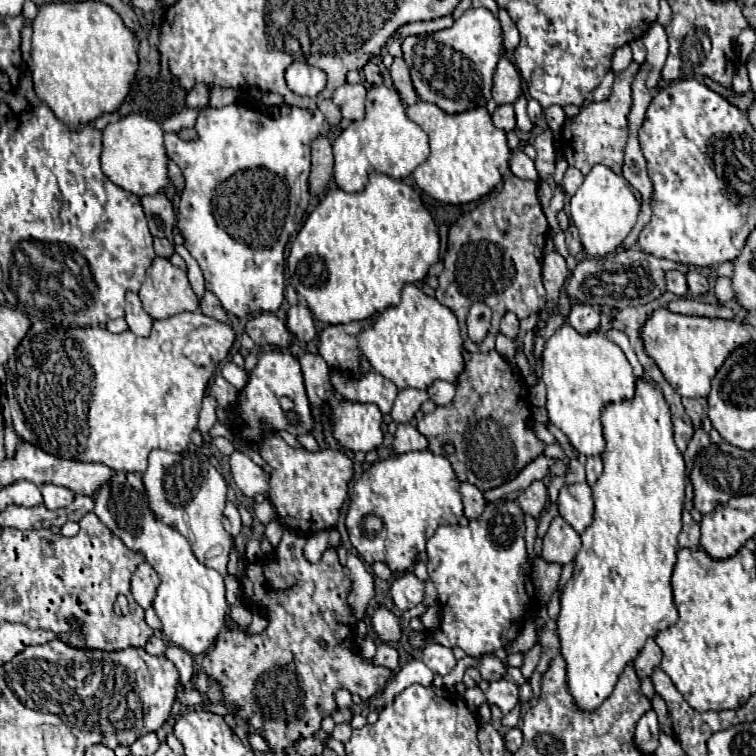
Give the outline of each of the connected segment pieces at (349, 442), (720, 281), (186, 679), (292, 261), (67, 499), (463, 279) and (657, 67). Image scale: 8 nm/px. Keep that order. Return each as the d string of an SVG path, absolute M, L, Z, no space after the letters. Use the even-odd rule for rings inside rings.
M339 400L331 404L331 428L337 444L351 452L371 452L383 442L383 414L375 404Z
M717 278L713 292L715 292L715 296L717 296L717 300L719 300L721 304L729 302L729 300L733 298L733 288L731 288L731 280L729 280L729 278Z
M171 644L171 646L167 646L165 656L167 656L167 658L175 664L175 668L179 670L181 684L183 684L183 686L189 686L191 676L193 676L193 658L191 658L191 654L185 652L183 648Z
M373 172L369 174L369 182L363 192L349 194L341 188L329 188L325 192L291 244L287 268L297 294L309 304L315 318L325 324L349 324L355 320L367 320L389 306L397 306L401 288L405 284L421 282L437 260L437 224L425 210L419 194L401 180Z
M41 484L39 490L41 490L41 494L43 494L45 506L47 506L47 508L53 508L53 510L57 510L57 508L67 508L67 506L73 502L73 498L75 498L75 494L73 494L69 488L65 488L65 486Z
M507 176L503 180L503 188L495 196L483 198L473 212L461 216L451 226L451 242L443 258L445 268L439 274L439 288L435 290L435 298L457 314L463 346L467 352L493 350L495 334L499 332L499 320L505 312L513 312L519 320L523 320L531 312L539 312L543 308L545 288L541 282L541 268L545 236L547 222L537 200L537 184L517 176ZM475 300L485 302L493 310L493 328L487 342L481 346L473 344L465 336L465 316Z
M655 22L647 34L643 36L643 42L645 42L645 48L647 48L647 62L653 64L653 70L647 78L647 88L657 88L659 84L659 72L661 72L661 64L665 62L667 58L667 36L665 36L665 30L659 22Z

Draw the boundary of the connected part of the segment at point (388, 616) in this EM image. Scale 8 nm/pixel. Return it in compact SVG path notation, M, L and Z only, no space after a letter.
M383 604L375 606L373 616L371 616L371 630L373 636L381 642L397 642L401 638L401 626L399 626L399 618L385 608Z

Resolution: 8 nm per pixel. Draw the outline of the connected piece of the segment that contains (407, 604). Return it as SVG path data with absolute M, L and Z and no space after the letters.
M405 572L393 580L391 596L401 612L411 610L423 600L423 582L413 572Z

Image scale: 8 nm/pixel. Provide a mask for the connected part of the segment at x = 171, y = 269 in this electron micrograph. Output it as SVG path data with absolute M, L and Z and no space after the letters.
M153 258L147 268L145 280L139 290L143 310L159 320L169 318L179 312L195 312L199 308L199 298L189 286L187 274L175 268L167 258Z

